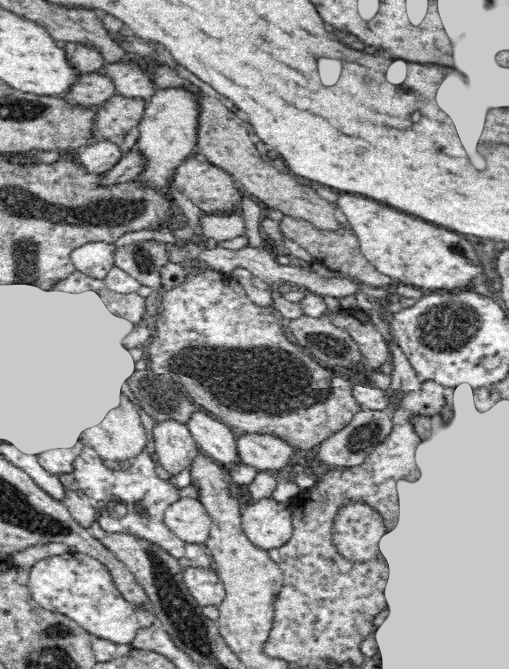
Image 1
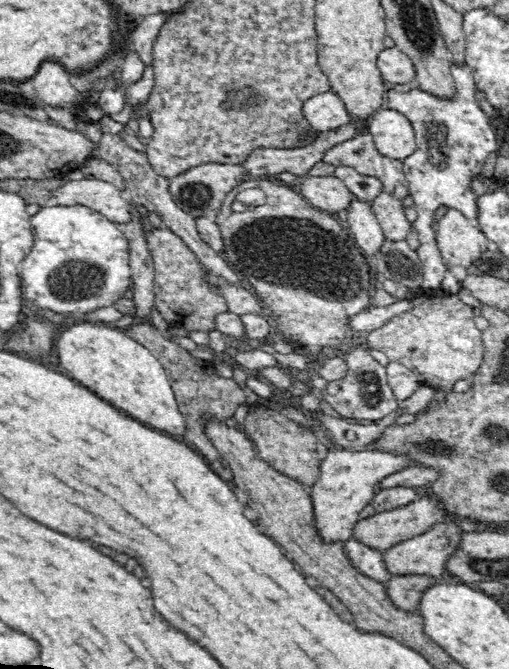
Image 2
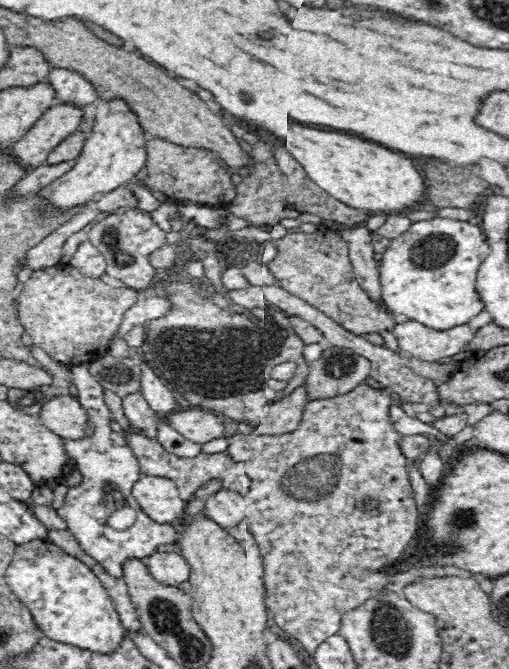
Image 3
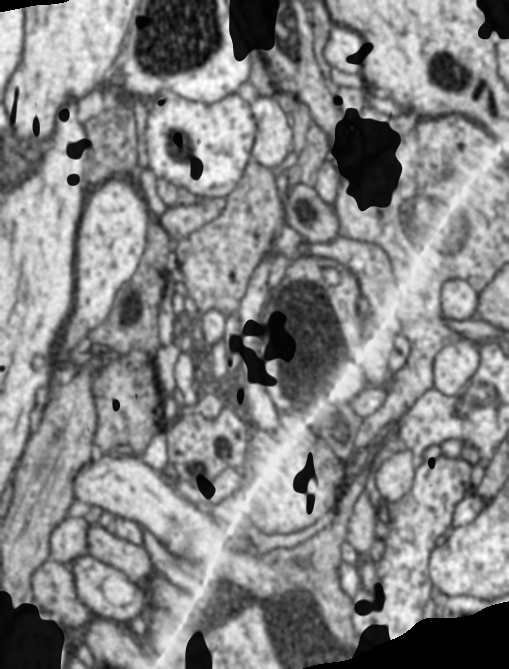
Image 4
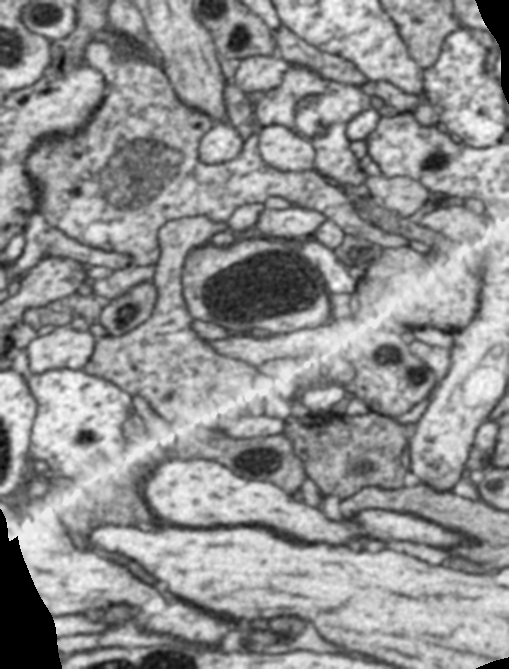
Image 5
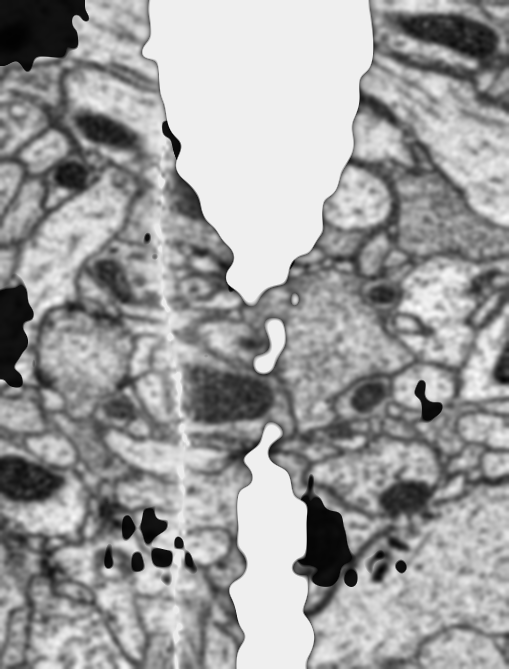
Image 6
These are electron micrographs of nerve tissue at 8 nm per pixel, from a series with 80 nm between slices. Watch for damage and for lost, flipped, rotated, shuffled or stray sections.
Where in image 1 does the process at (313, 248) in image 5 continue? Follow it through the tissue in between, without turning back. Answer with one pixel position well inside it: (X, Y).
(213, 437)

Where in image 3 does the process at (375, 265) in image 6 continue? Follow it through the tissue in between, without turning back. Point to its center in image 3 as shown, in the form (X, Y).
(359, 238)

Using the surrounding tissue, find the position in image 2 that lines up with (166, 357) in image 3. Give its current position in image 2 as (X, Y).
(350, 271)

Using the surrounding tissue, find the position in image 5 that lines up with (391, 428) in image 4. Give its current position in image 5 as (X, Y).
(351, 203)

